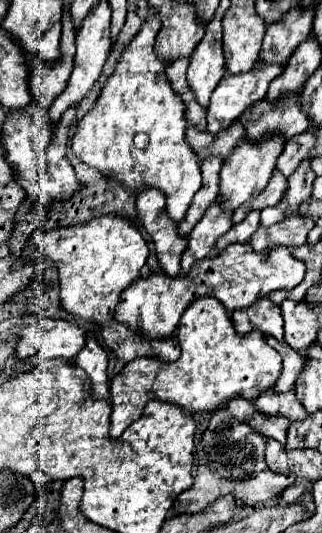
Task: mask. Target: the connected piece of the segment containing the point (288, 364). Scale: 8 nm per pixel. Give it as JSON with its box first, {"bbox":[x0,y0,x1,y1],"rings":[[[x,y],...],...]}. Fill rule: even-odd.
{"bbox":[265,337,305,391],"rings":[[[265,337],[265,339],[283,357],[283,371],[281,371],[281,377],[277,379],[277,383],[275,383],[275,389],[277,391],[289,391],[289,389],[293,389],[297,375],[303,371],[305,359],[301,359],[297,355],[297,351],[293,351],[293,347],[289,347],[289,343],[285,343],[285,341],[275,341],[273,337]]]}

